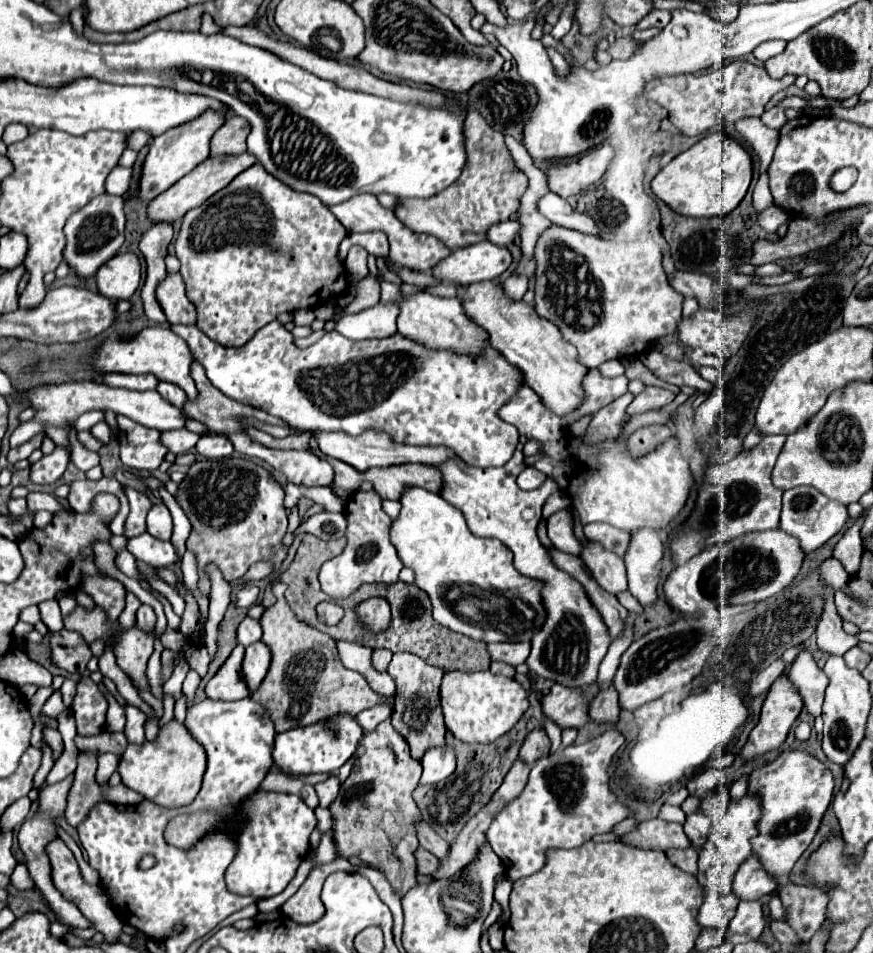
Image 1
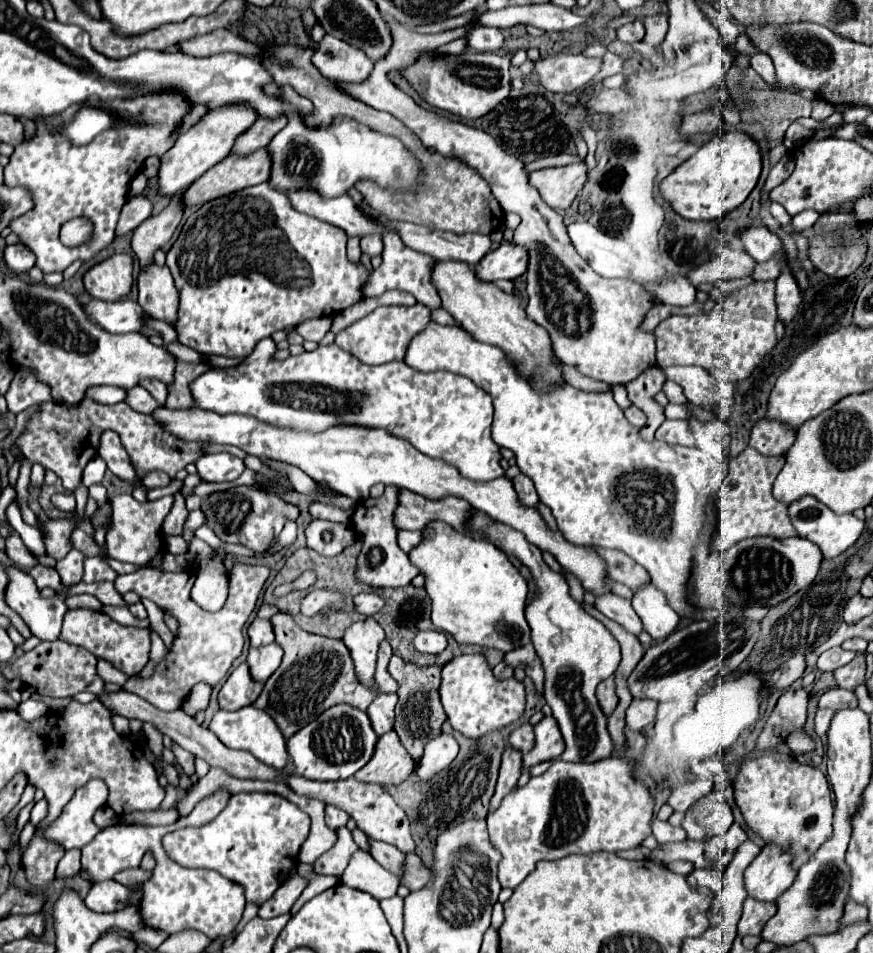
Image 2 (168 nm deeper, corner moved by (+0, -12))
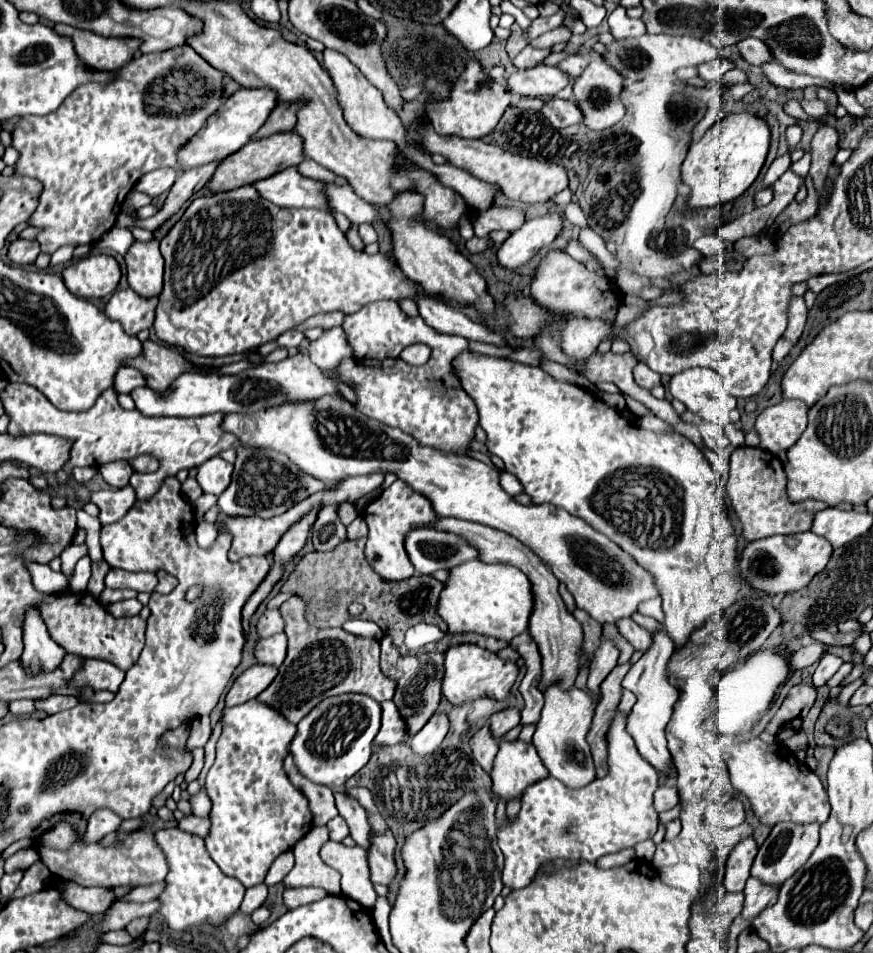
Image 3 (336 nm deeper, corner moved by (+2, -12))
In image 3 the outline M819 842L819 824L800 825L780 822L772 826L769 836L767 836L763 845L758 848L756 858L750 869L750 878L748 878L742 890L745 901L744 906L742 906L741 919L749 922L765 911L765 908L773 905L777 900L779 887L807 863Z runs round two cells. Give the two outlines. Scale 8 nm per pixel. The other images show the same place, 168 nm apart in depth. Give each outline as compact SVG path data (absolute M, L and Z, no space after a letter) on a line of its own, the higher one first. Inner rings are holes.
M780 822L772 826L771 832L763 845L758 848L756 858L750 869L750 877L760 880L762 884L779 889L803 867L809 857L815 851L820 842L819 824L794 824L791 822Z
M748 878L742 890L744 896L744 906L742 906L741 919L749 922L755 916L761 914L770 905L776 902L779 889L762 884L756 878Z

